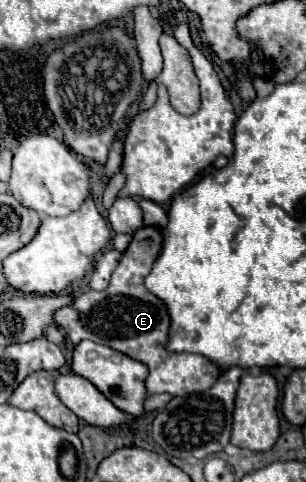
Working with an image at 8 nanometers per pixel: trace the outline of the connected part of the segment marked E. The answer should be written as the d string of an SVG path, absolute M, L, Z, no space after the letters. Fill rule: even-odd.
M144 226L134 232L130 246L122 254L116 270L112 272L106 290L88 290L80 298L72 300L54 312L54 322L66 332L70 346L82 340L92 340L96 344L110 346L142 364L148 366L148 378L144 380L148 394L172 394L186 396L192 392L202 392L216 382L222 370L200 354L174 354L164 348L168 338L170 318L164 304L146 290L144 278L152 270L152 264L160 252L162 232L154 226Z

